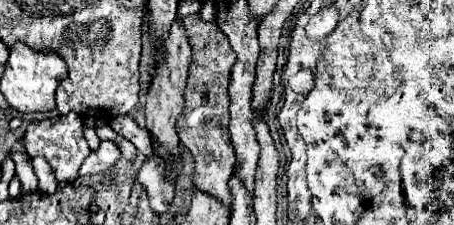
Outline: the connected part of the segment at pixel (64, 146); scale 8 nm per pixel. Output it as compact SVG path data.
M66 114L66 116L52 118L52 120L34 122L28 126L22 142L24 142L28 156L32 156L32 158L42 156L48 160L48 164L52 166L60 184L70 182L78 176L78 170L88 154L88 144L86 144L86 138L82 134L82 118L78 114Z

